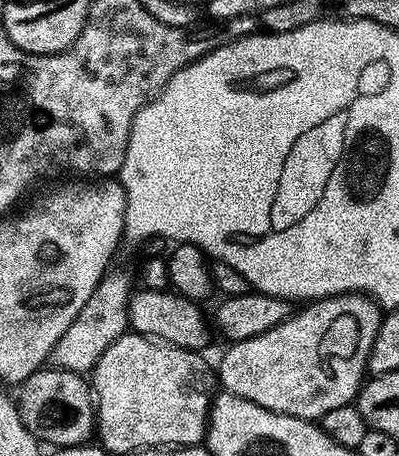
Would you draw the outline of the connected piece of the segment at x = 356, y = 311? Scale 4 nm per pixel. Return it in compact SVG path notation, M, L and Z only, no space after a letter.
M334 294L331 298L318 298L308 303L304 308L298 309L283 324L271 328L271 332L263 332L263 336L251 336L251 340L232 343L228 347L229 351L221 358L221 374L219 370L220 385L222 382L225 385L222 387L228 393L239 396L243 400L251 400L268 410L274 410L280 414L290 414L296 418L320 420L324 414L331 412L331 408L348 406L356 399L357 391L361 389L363 379L367 374L371 344L375 344L375 332L379 332L379 324L381 323L382 317L382 307L378 306L367 294Z

